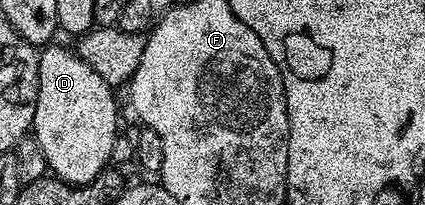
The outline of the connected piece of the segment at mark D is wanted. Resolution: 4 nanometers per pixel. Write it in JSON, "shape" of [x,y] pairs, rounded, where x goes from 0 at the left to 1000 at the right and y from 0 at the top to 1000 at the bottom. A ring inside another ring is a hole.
{"shape":[[[111,220],[89,268],[89,463],[85,468],[85,546],[80,551],[75,663],[89,688],[94,722],[104,722],[104,761],[113,761],[113,800],[118,805],[115,844],[125,863],[146,868],[155,888],[167,888],[172,907],[202,907],[207,893],[221,888],[226,859],[261,805],[264,702],[282,663],[282,634],[278,634],[278,498],[268,483],[271,444],[261,420],[181,254],[172,239],[153,244],[146,224],[127,220]]]}

